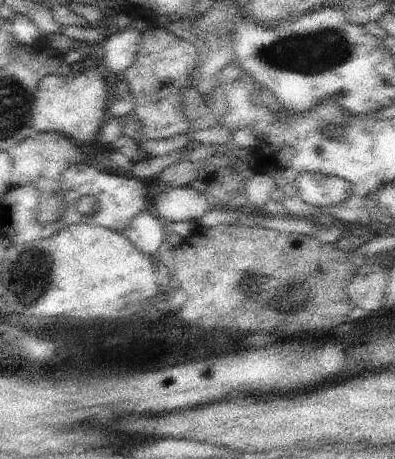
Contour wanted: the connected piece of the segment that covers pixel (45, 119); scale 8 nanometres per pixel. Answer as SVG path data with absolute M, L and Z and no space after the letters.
M95 71L65 77L45 75L37 85L31 105L31 125L35 133L57 133L65 139L91 143L99 139L107 117L107 87Z

